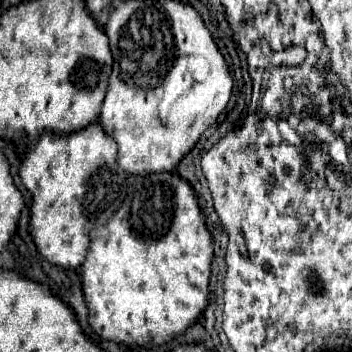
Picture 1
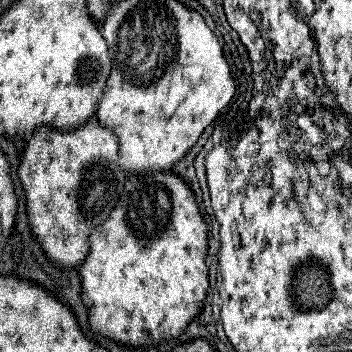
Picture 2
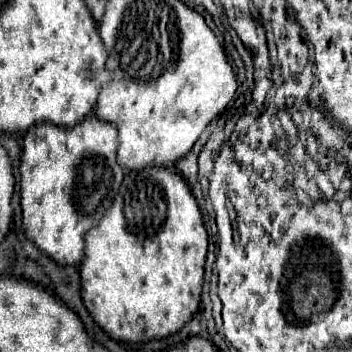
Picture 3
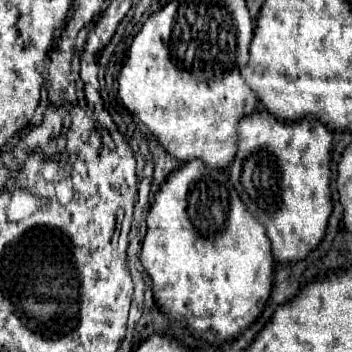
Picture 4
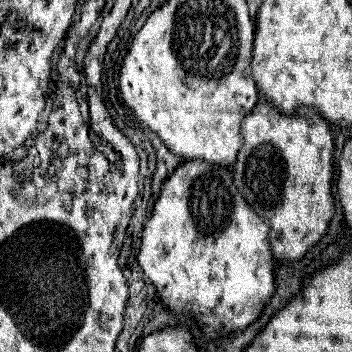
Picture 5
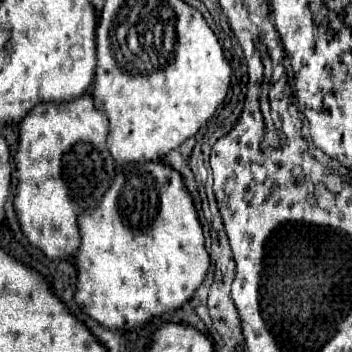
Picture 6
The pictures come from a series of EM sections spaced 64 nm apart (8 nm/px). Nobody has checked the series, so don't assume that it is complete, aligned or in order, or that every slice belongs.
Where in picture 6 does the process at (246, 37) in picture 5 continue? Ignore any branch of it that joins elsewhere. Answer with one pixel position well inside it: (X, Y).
(161, 75)

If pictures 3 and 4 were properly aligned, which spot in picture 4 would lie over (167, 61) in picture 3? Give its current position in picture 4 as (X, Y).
(184, 61)

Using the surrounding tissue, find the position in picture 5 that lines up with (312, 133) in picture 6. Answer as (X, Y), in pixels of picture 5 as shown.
(39, 133)

